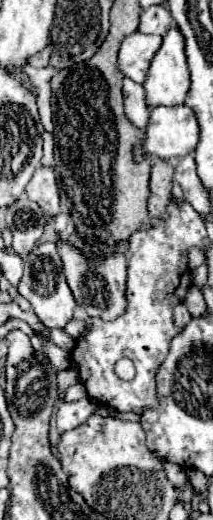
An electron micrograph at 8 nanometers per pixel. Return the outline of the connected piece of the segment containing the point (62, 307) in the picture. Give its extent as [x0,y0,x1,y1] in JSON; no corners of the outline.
[18,242,76,328]

